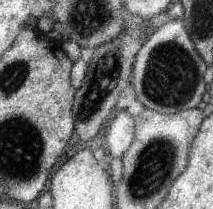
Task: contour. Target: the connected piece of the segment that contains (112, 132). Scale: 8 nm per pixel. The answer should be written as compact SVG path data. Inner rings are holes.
M119 111L111 124L104 128L103 135L107 157L123 157L135 140L135 116L126 111Z

